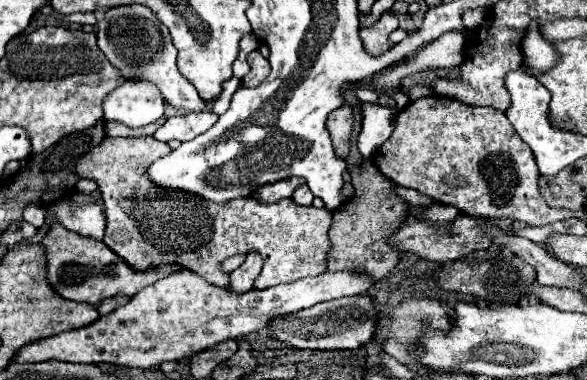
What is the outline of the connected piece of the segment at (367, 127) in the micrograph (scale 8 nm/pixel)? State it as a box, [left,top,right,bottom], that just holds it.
[358,103,394,157]

